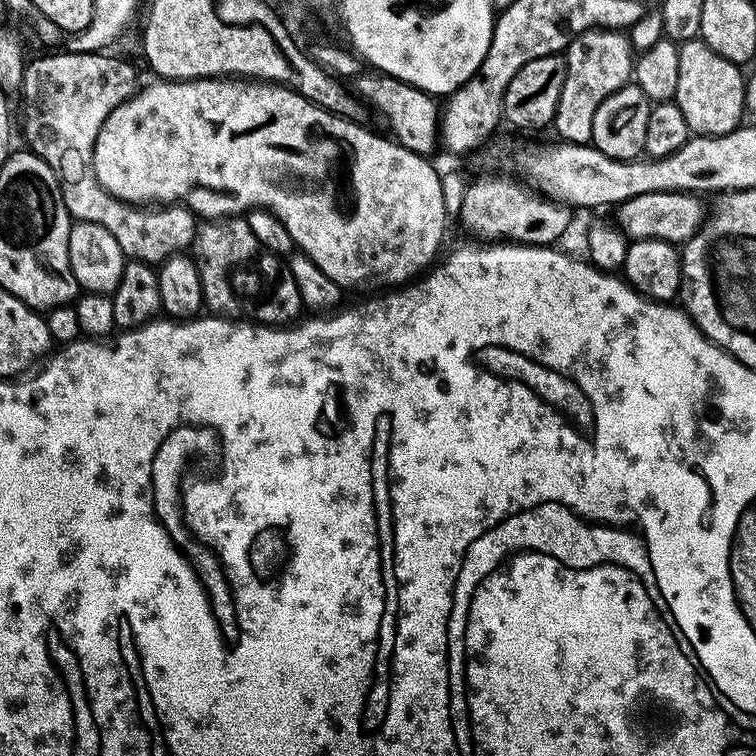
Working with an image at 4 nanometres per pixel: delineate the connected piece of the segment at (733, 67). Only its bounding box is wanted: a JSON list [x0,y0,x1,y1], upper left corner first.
[674,38,746,136]

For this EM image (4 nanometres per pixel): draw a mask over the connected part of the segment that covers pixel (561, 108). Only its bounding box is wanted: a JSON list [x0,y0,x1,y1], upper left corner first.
[554,28,634,144]

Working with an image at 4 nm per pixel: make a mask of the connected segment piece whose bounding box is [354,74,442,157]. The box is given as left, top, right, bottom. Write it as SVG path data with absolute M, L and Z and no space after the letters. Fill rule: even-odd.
M360 74L355 77L354 92L361 101L372 104L372 108L388 123L388 128L396 143L401 144L406 150L417 152L419 156L431 157L432 147L437 147L438 133L440 131L441 109L435 96L410 86L393 76L383 74L372 74L376 76L364 76Z

